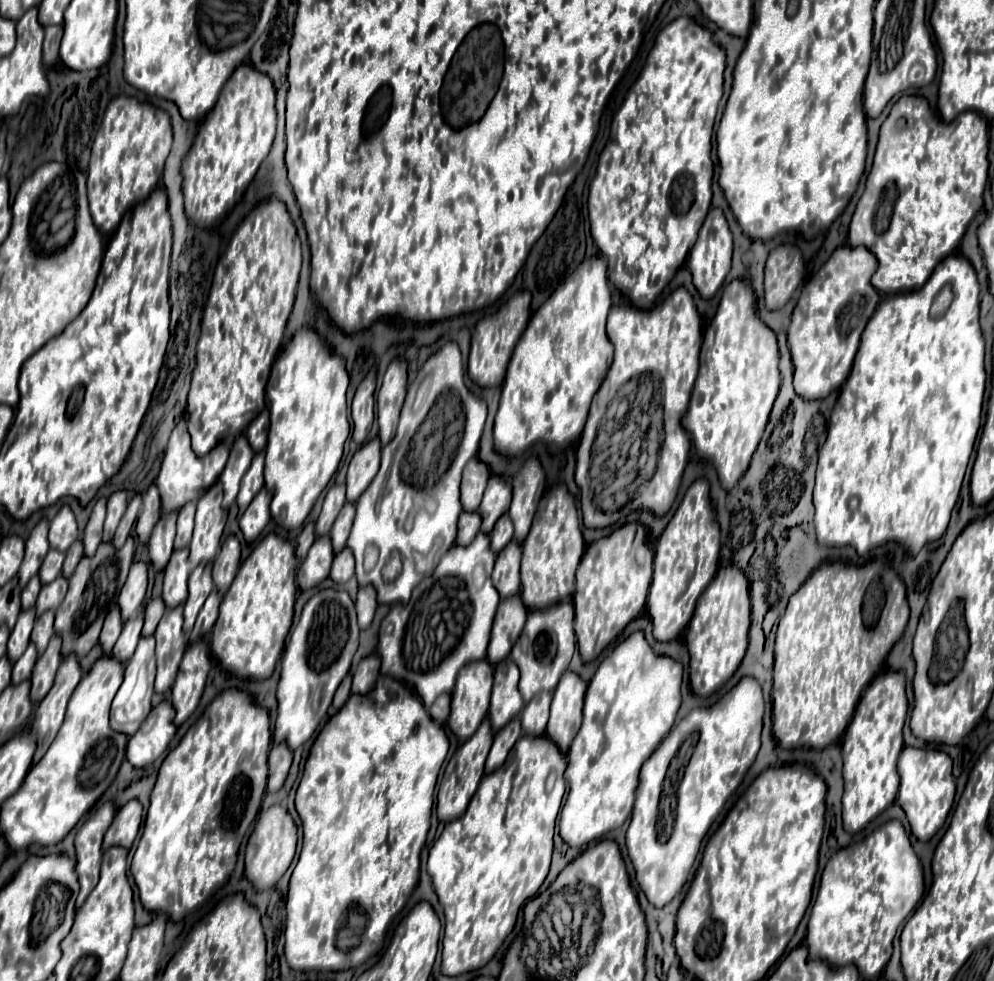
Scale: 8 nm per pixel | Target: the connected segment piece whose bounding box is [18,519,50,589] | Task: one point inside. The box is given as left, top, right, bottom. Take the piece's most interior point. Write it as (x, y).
(37, 546)

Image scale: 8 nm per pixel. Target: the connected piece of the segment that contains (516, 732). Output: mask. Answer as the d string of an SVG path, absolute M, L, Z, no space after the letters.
M518 717L514 721L510 721L500 733L496 733L492 749L490 749L488 759L486 759L486 769L484 769L486 775L500 769L500 765L504 765L510 749L520 739L520 735L522 735L522 731L520 731L520 719Z

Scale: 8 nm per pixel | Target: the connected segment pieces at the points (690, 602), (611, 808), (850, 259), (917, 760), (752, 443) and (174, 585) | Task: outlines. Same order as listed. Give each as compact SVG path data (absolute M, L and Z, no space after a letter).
M702 479L688 489L684 503L680 503L678 511L674 513L672 521L656 543L654 579L650 585L646 609L654 625L654 637L658 641L674 641L684 633L692 619L696 599L718 571L718 553L720 527L710 505L708 483Z
M642 631L618 643L600 663L586 691L584 721L572 741L564 775L570 791L560 813L560 837L570 847L584 847L630 817L640 767L676 721L680 683L682 663L656 655Z
M840 247L802 289L788 329L788 345L796 367L794 389L802 399L824 399L848 379L860 335L880 301L878 291L872 285L868 289L874 271L876 257L868 249Z
M906 747L898 759L898 775L900 775L900 791L896 801L904 809L916 839L926 843L946 823L946 817L954 805L956 783L952 777L952 759L944 751L932 751L932 749L924 751Z
M748 279L726 285L716 317L703 333L699 361L698 379L682 425L690 433L696 455L716 467L722 487L730 491L752 461L780 389L776 335L758 319Z
M188 549L174 551L170 557L170 563L164 571L164 593L162 599L168 609L174 609L176 605L182 605L188 599L188 581L190 565L188 565Z

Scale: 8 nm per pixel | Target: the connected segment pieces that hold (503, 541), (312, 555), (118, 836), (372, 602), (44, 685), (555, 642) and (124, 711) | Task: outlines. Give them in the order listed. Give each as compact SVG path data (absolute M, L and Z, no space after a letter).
M502 515L490 535L490 541L492 541L492 551L494 553L500 553L514 537L514 527L512 527L512 521L508 515Z
M328 535L318 537L316 543L312 545L308 557L304 559L304 563L298 569L298 587L302 591L306 591L306 589L320 585L330 575L332 559L334 559L334 551L330 545L330 537Z
M138 801L126 803L114 817L114 823L110 825L106 837L104 837L104 849L110 847L124 847L130 849L142 821L142 805Z
M370 585L368 587L360 587L358 599L356 599L356 613L358 613L360 629L368 629L370 627L376 607L378 607L378 603L376 603L374 587L370 587Z
M54 635L52 641L50 641L50 645L48 645L48 649L44 651L44 655L38 657L38 661L34 665L34 671L32 671L32 677L30 677L30 683L32 683L30 701L34 705L40 703L46 697L46 693L50 691L60 661L62 661L62 655L60 655L60 637Z
M570 601L552 605L542 611L530 611L528 621L520 639L516 641L510 657L516 661L520 669L520 693L528 703L540 691L554 691L562 673L568 669L570 659L576 649L576 635L574 635L574 607Z
M142 637L138 643L136 653L132 655L132 659L126 663L126 673L124 673L124 683L120 685L114 703L112 703L112 711L110 711L110 727L118 733L124 733L128 737L132 737L136 733L136 729L140 729L140 725L144 723L144 719L148 717L152 705L152 695L154 695L154 677L156 677L156 657L154 657L154 641L152 637Z

